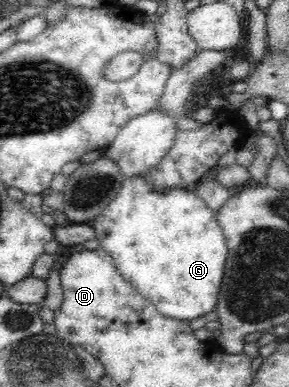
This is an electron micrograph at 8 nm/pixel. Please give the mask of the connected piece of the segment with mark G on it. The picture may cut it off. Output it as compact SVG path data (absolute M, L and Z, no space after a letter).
M144 174L127 176L119 194L103 208L99 216L95 216L91 226L95 231L95 238L99 240L100 248L109 253L122 277L131 282L141 296L151 301L161 314L190 321L215 310L227 245L221 227L215 219L215 212L194 190L171 188L159 192Z

